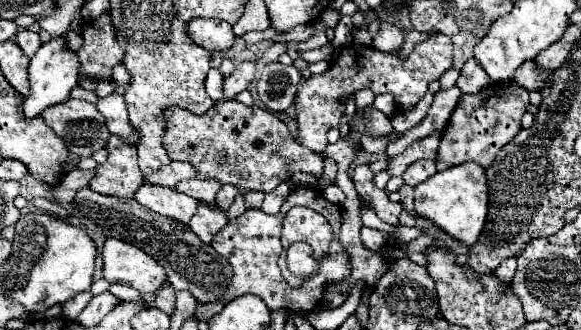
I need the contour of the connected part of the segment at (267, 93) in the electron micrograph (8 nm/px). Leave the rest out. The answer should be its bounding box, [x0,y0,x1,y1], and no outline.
[257,64,301,112]

